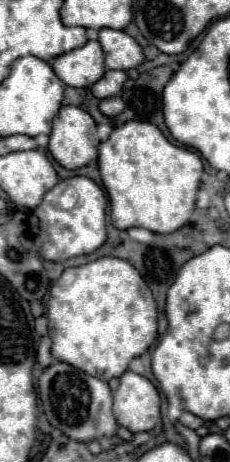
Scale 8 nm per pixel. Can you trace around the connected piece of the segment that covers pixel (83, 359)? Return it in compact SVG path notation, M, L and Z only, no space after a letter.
M103 256L89 264L67 268L59 276L59 280L53 282L53 288L49 292L47 320L49 320L49 336L53 340L51 346L53 358L71 364L73 368L105 382L111 378L119 378L127 370L129 362L147 352L157 338L157 304L145 280L127 260L113 256Z

